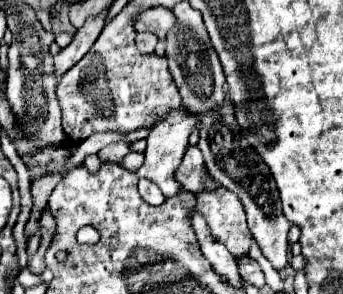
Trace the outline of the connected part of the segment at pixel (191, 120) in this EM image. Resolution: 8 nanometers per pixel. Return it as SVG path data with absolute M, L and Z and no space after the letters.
M179 108L179 110L171 110L169 114L165 114L157 124L153 124L153 128L149 130L149 136L147 136L147 150L145 150L145 159L143 166L141 166L136 174L139 178L147 178L151 182L155 182L161 192L165 194L165 198L169 196L175 196L181 186L177 184L173 172L175 168L181 164L181 158L185 154L185 148L189 146L189 136L191 132L195 130L195 126L199 124L199 116L187 112L185 108Z

